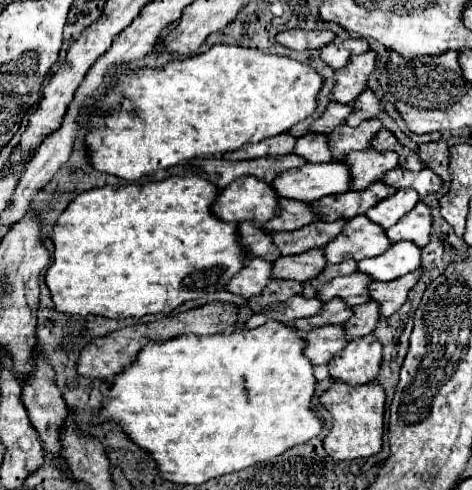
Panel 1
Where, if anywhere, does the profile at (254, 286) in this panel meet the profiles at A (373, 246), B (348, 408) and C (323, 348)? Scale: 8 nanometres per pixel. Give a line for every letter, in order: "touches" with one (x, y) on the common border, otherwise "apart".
A: apart
B: apart
C: apart

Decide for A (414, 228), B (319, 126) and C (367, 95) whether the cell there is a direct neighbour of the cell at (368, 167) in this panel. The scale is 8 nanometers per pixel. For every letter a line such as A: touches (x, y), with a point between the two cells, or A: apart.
A: apart
B: apart
C: apart

